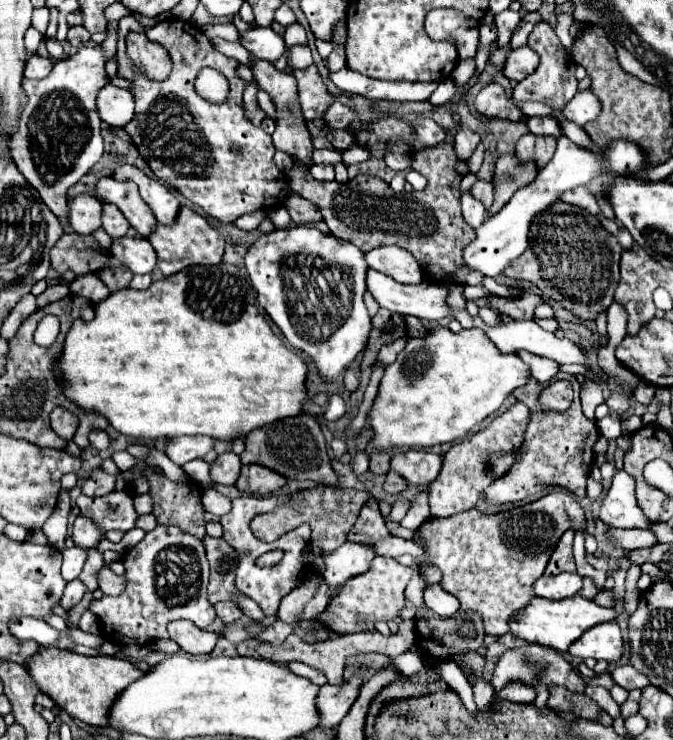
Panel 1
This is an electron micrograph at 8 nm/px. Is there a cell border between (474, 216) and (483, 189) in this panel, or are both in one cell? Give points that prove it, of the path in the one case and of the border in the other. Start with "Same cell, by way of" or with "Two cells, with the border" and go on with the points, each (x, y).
Two cells, with the border (470, 191), (471, 194), (474, 195), (474, 197), (477, 197), (479, 200), (481, 200), (481, 202), (483, 202), (483, 204), (486, 206), (486, 209)

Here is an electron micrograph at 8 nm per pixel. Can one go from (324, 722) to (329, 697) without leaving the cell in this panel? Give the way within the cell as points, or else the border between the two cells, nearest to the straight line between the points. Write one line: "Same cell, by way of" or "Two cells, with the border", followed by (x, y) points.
Same cell, by way of (329, 710)

